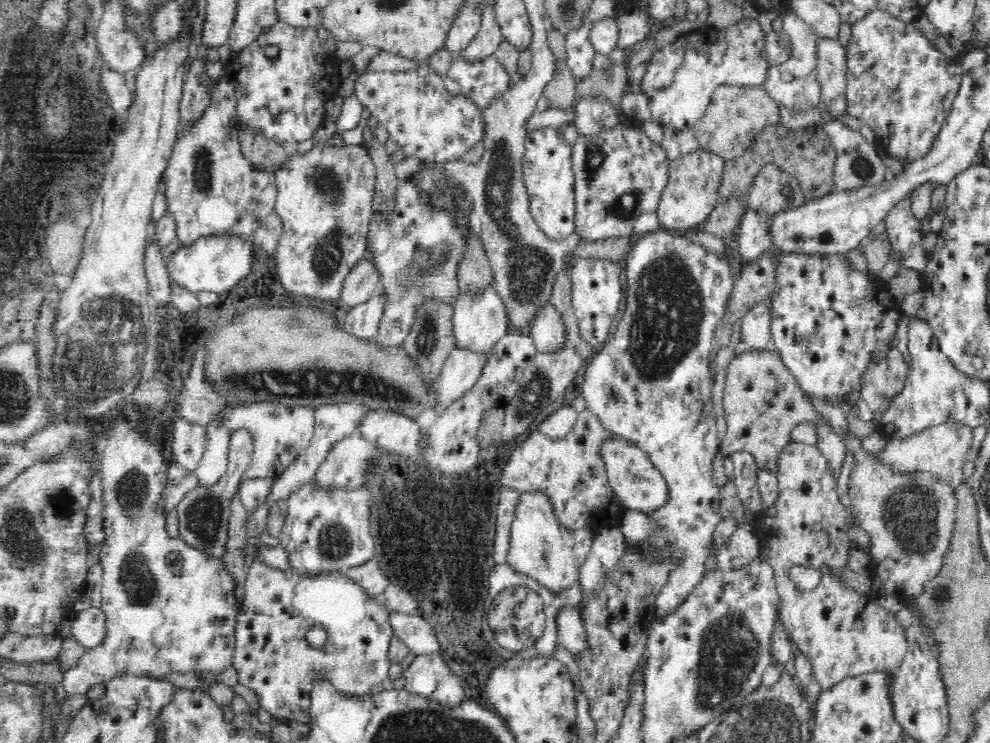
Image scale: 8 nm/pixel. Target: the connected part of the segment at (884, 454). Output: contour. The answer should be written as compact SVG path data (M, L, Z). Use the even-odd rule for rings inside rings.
M953 422L939 425L931 430L924 430L915 436L900 439L896 435L886 436L886 444L880 452L867 452L867 458L873 464L888 468L899 476L912 476L920 472L935 478L935 482L944 483L952 491L958 489L964 479L963 467L973 444L974 427Z

